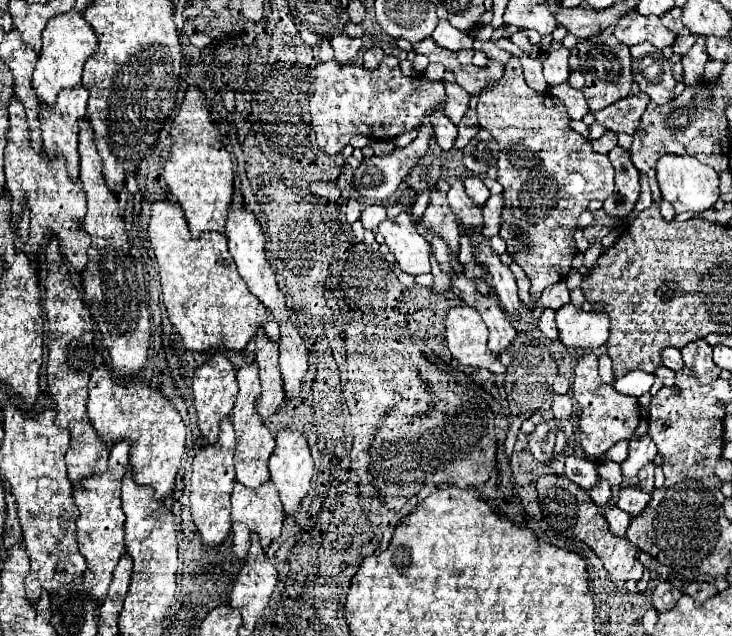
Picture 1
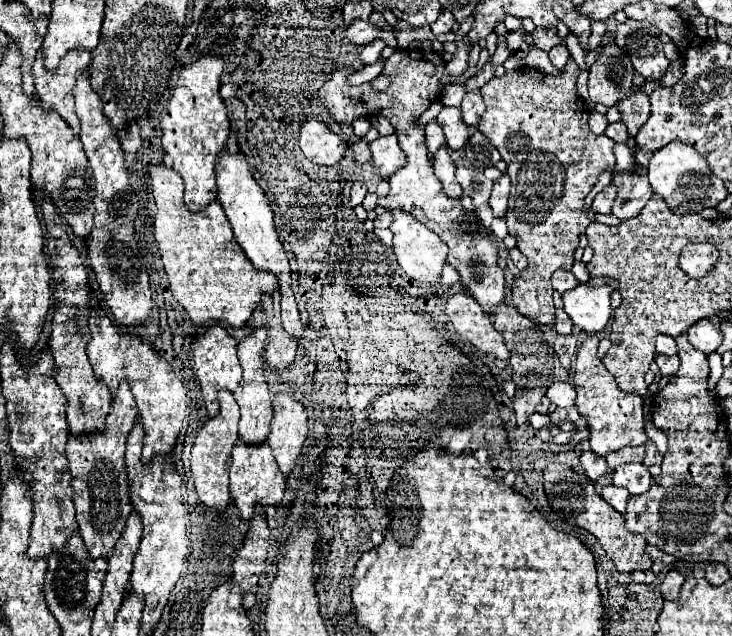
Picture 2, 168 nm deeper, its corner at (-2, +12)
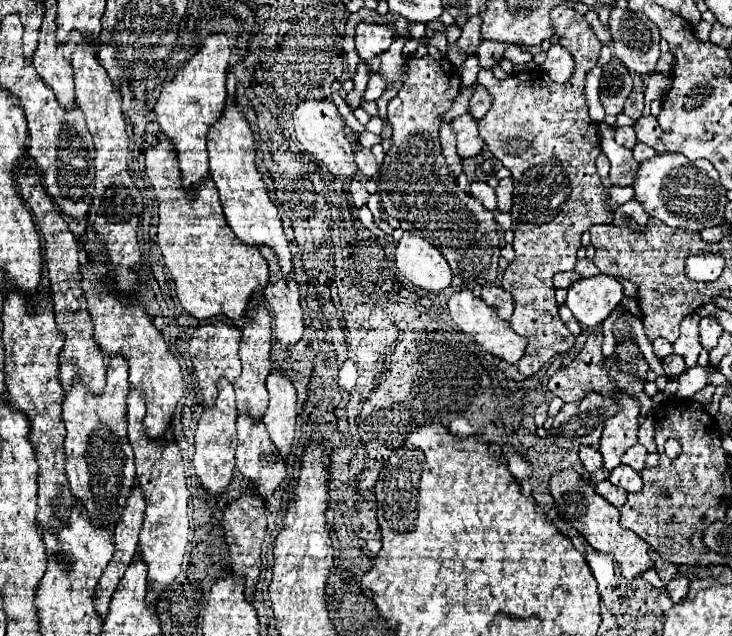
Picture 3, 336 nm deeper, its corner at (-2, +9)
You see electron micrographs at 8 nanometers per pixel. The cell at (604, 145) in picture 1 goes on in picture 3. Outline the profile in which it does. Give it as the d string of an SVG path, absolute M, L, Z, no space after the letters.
M620 127L618 131L616 131L616 143L618 145L622 145L622 147L626 147L626 149L634 149L634 145L638 143L636 141L636 133L634 133L634 129L632 127Z

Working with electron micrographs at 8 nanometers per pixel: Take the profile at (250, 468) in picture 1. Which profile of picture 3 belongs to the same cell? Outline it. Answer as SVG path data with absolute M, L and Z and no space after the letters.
M258 307L258 313L248 317L248 323L242 331L240 341L240 361L242 361L242 375L234 381L236 391L236 407L240 413L248 411L254 419L260 419L264 415L264 407L268 405L268 393L266 393L266 377L270 373L270 343L272 343L272 315L266 307Z

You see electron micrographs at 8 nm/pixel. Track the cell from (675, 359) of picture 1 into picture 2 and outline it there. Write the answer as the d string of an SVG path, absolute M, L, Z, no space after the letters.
M658 336L656 352L658 352L658 354L678 354L676 340L674 340L674 338L670 338L670 336Z

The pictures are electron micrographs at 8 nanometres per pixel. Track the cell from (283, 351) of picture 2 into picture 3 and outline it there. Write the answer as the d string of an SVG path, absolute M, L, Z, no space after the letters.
M260 247L264 259L270 265L270 281L264 289L264 297L268 309L274 315L276 339L282 345L294 345L300 341L304 323L302 323L302 307L298 301L298 283L294 281L294 271L290 271L288 279L280 271L276 253L270 247Z

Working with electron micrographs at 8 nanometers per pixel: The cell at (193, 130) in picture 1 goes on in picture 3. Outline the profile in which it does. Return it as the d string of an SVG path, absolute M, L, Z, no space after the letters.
M224 33L208 35L198 53L174 75L158 97L158 123L168 139L176 145L182 181L188 191L208 177L206 131L220 117L226 103L226 67L230 57L228 37Z

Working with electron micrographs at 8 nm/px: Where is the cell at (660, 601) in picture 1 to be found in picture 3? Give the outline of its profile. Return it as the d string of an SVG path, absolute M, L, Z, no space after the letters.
M676 575L672 581L666 583L666 593L672 597L674 603L680 603L688 593L688 585L690 585L690 581L686 577Z

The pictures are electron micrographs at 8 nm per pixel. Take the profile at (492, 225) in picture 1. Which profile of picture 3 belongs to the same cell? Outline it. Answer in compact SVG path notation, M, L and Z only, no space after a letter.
M512 177L500 179L498 187L496 187L496 195L498 195L498 211L510 211L512 209Z

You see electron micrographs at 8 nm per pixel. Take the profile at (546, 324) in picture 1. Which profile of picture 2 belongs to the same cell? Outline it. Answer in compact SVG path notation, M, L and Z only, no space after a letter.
M560 308L560 310L556 310L556 318L554 318L554 330L558 332L558 334L570 334L572 332L572 322L570 322L570 318L568 318L568 314Z

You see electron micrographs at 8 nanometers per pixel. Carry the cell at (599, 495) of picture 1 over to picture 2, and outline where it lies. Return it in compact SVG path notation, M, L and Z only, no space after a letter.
M592 450L582 452L580 462L582 462L584 470L586 470L586 476L588 476L592 482L596 482L596 480L600 480L602 476L608 474L608 464L606 464L606 460L604 460L602 456L594 454Z

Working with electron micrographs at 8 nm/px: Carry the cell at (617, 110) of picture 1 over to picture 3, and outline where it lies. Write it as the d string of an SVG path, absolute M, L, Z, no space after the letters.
M650 115L650 117L640 117L634 125L636 129L636 135L638 135L638 141L640 143L646 143L650 145L652 149L656 149L656 153L666 153L666 147L664 143L660 141L660 135L662 135L662 129L658 125L658 121Z

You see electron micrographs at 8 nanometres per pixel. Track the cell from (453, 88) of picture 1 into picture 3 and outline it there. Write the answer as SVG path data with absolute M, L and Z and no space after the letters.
M512 45L512 47L506 51L506 55L504 55L504 57L506 57L506 59L510 59L510 61L514 61L516 65L533 61L533 55L530 55L530 53L524 53L524 51L522 51L522 49L518 49L516 45Z

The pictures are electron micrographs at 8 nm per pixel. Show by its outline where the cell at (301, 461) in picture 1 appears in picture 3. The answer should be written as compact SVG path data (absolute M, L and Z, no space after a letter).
M272 369L266 379L268 389L268 407L262 417L262 421L268 427L272 443L278 447L278 451L288 457L290 445L296 431L296 389L290 383L290 379L282 373Z

